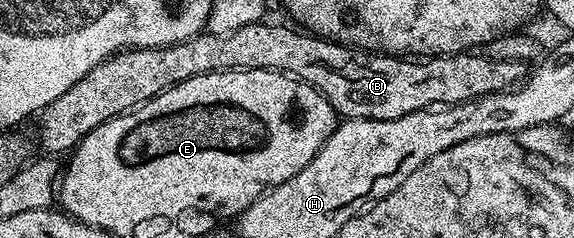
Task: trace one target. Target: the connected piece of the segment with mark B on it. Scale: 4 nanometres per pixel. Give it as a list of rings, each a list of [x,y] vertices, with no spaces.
[[[260,22],[250,24],[241,30],[237,30],[228,36],[212,36],[210,34],[200,34],[194,40],[186,40],[180,44],[170,44],[167,48],[133,48],[116,53],[114,56],[102,60],[96,68],[89,70],[89,74],[85,74],[85,78],[81,78],[69,90],[65,90],[65,94],[61,94],[61,98],[52,100],[50,104],[44,107],[39,120],[39,140],[48,148],[48,153],[59,154],[55,152],[70,153],[75,145],[83,139],[84,136],[95,131],[97,126],[101,126],[107,120],[111,120],[114,116],[122,116],[125,112],[130,112],[132,108],[137,108],[141,104],[147,103],[153,97],[162,94],[166,88],[172,84],[180,84],[194,76],[204,76],[210,72],[234,72],[236,70],[246,70],[248,68],[260,68],[261,70],[269,70],[270,72],[281,72],[285,76],[294,76],[295,79],[303,81],[304,84],[310,84],[321,93],[324,98],[331,103],[335,108],[336,113],[340,117],[348,120],[388,120],[389,118],[401,118],[405,114],[413,114],[424,110],[434,109],[436,106],[450,106],[452,104],[463,104],[467,100],[480,100],[482,96],[489,96],[494,92],[506,92],[514,89],[516,85],[524,79],[524,65],[517,62],[501,62],[500,60],[491,60],[486,54],[456,54],[454,56],[432,56],[430,58],[415,59],[415,58],[400,58],[390,54],[376,54],[373,52],[364,52],[358,48],[348,48],[345,44],[336,44],[334,40],[324,40],[322,36],[313,36],[303,30],[296,30],[294,27],[282,28],[279,24],[267,24],[268,22]]]

